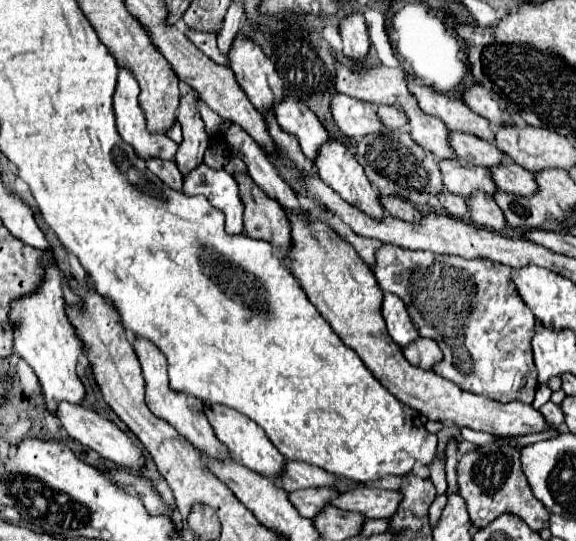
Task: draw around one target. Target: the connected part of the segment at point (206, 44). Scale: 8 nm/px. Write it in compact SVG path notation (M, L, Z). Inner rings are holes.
M186 30L186 36L190 38L190 42L194 42L196 48L200 48L210 60L218 62L220 66L226 64L226 54L222 54L216 46L216 36L214 34L200 34L200 32L190 32Z

